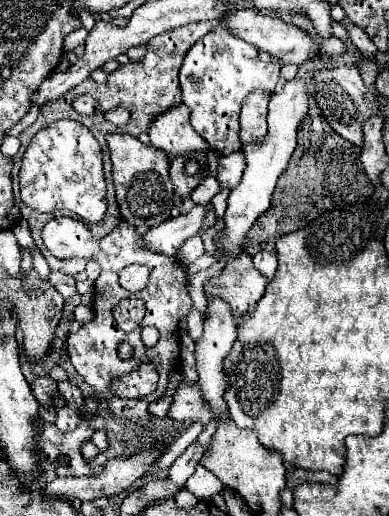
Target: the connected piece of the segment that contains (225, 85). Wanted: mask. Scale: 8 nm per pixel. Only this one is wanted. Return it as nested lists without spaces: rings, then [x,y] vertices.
[[[217,26],[187,52],[179,80],[183,104],[191,110],[191,126],[195,132],[199,132],[221,154],[233,154],[243,146],[239,138],[239,110],[243,98],[251,90],[273,92],[279,80],[279,64],[269,66],[261,62],[253,44],[233,38],[229,28]]]

